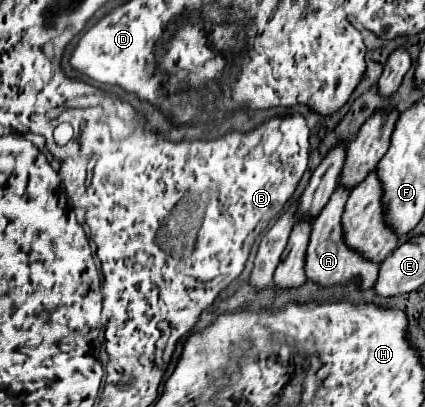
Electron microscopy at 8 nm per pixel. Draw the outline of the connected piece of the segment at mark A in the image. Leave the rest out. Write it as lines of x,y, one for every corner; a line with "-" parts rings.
338,184
330,202
324,206
324,210
320,212
320,216
316,218
314,228
312,228
310,244
308,244
308,250
306,250
306,276
314,282
320,282
322,286
348,282
350,278
356,276
356,278
360,278
362,288
368,288
378,278
380,264
378,262
368,262
368,258
364,258
364,254
356,254
356,252
348,250
348,244
344,242
344,232
340,230
340,214
344,214
344,202
348,200
350,192
352,190

